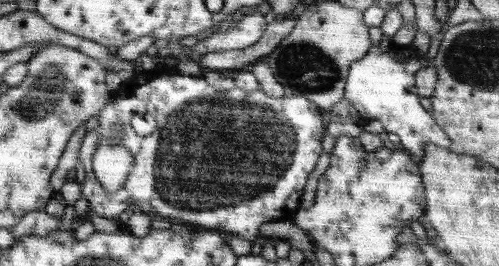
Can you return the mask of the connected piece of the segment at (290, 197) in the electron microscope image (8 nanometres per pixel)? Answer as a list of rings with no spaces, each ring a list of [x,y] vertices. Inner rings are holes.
[[[175,70],[146,71],[129,77],[112,94],[102,115],[98,115],[98,121],[98,127],[86,133],[79,151],[79,159],[85,169],[81,197],[88,201],[89,211],[106,219],[116,218],[126,211],[128,205],[148,201],[156,218],[177,220],[208,230],[229,231],[250,241],[259,236],[259,225],[294,219],[308,175],[314,171],[318,157],[324,153],[322,115],[309,97],[286,93],[277,98],[262,90],[238,88],[216,91],[203,76],[184,75]],[[138,112],[148,112],[156,120],[156,130],[152,135],[140,137],[130,125],[130,119]],[[117,123],[122,124],[121,134],[114,132]],[[101,140],[124,145],[134,158],[127,180],[118,191],[107,191],[93,174],[91,159]]]

